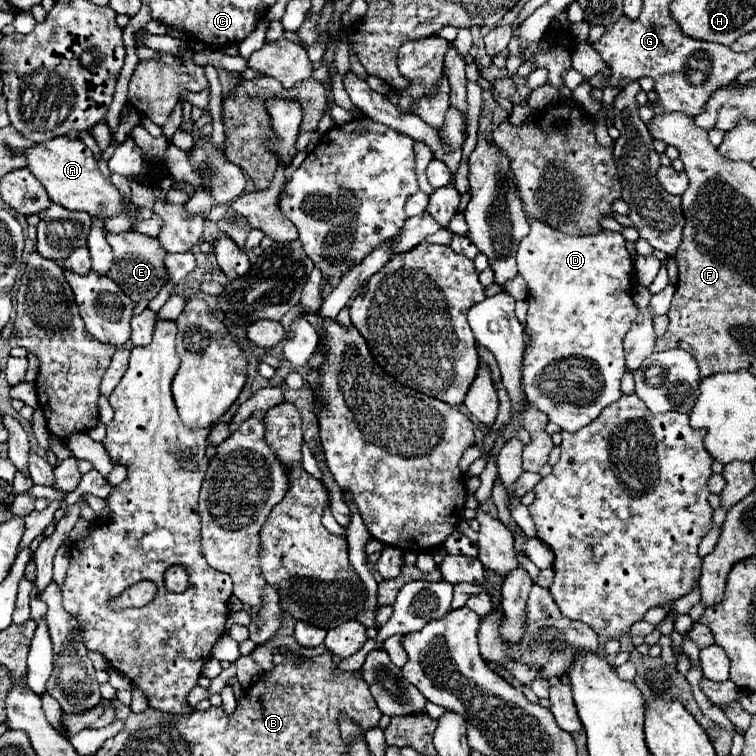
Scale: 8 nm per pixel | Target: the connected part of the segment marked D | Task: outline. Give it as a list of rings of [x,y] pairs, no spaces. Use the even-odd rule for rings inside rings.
[[[531,220],[531,232],[525,240],[521,240],[519,250],[517,250],[517,266],[519,266],[519,274],[525,278],[527,286],[529,286],[529,296],[527,296],[527,304],[529,304],[529,314],[527,314],[527,322],[525,326],[531,332],[531,346],[525,352],[523,358],[523,390],[527,396],[527,402],[537,406],[539,410],[543,410],[551,422],[559,424],[565,432],[577,432],[579,428],[591,424],[601,412],[603,408],[607,408],[609,404],[617,402],[621,398],[621,390],[619,390],[619,382],[625,374],[625,352],[623,352],[623,338],[633,322],[633,318],[637,316],[635,304],[633,304],[633,264],[631,264],[631,254],[625,248],[625,238],[617,232],[609,232],[609,230],[601,230],[595,236],[569,236],[563,234],[559,230],[553,230],[551,226],[539,222],[539,220]]]

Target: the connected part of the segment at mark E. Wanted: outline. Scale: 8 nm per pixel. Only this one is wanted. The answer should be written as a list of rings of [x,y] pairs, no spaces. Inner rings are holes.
[[[123,232],[123,234],[107,234],[107,242],[115,254],[115,266],[109,270],[109,278],[119,284],[119,288],[137,304],[139,300],[153,300],[163,284],[167,284],[167,268],[163,268],[165,248],[157,238],[151,238],[141,232]]]

